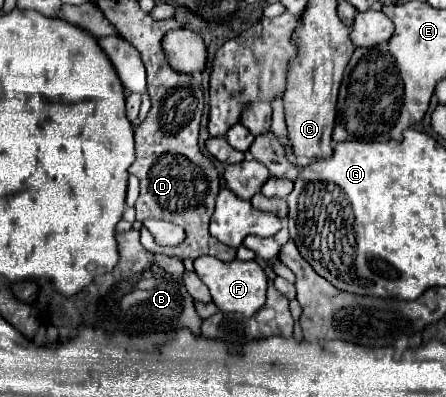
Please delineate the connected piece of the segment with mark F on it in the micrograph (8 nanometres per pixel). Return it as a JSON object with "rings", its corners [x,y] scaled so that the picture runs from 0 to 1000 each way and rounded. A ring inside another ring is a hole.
{"rings":[[[446,647],[437,657],[437,688],[469,723],[478,763],[504,788],[540,788],[549,798],[563,798],[594,768],[599,698],[594,683],[572,657],[522,652],[518,662],[500,662],[482,647]]]}

